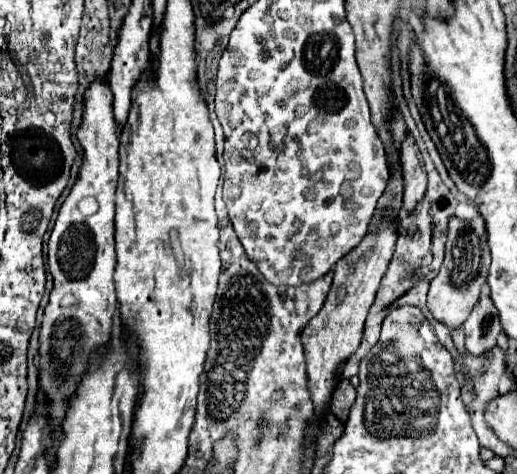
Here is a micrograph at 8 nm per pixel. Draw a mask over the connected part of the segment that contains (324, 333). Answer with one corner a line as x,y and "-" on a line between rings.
388,161
388,165
390,165
390,183
378,201
378,207
376,207
376,213
372,215
368,233
358,243
358,247
354,247
354,251
350,251
350,255
344,255
336,263
334,283
332,283
332,289
326,297
326,303
324,303
322,311
308,323
308,327
302,333
302,343
306,349
308,387
312,393
314,409
320,413
326,409
330,395
334,391
336,367
344,359
348,359
360,345
368,309
374,303
380,279
384,277
384,273
390,265
392,253
394,253
394,245
396,245
396,237
398,237
398,219
402,213
404,185
402,185
402,163

